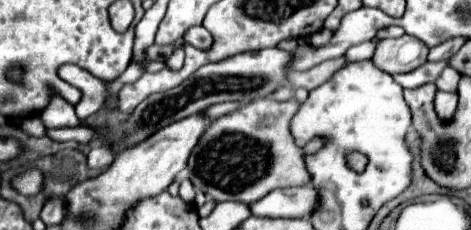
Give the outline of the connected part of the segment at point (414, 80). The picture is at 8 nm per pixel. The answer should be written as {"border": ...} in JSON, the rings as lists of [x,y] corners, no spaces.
{"border":[[[426,62],[424,66],[416,68],[414,72],[394,76],[394,80],[396,80],[402,88],[416,88],[416,86],[422,86],[422,84],[426,84],[426,82],[436,82],[436,78],[440,76],[440,72],[442,72],[446,66],[448,66],[448,62]]]}

